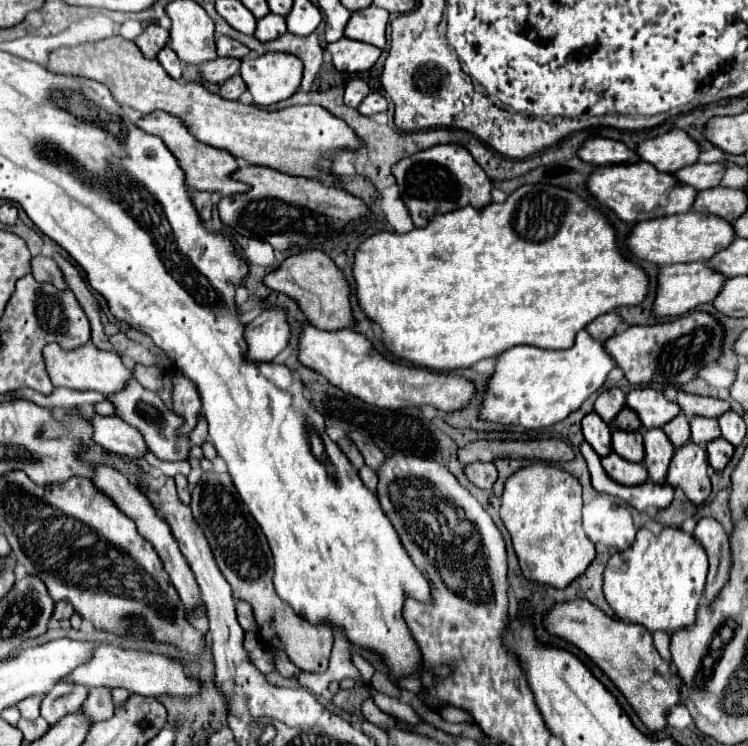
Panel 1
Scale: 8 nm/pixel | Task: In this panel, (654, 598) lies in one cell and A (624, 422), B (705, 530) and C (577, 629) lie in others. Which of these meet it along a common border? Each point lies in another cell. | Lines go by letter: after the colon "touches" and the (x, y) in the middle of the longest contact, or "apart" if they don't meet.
A: apart
B: touches (707, 562)
C: touches (636, 623)

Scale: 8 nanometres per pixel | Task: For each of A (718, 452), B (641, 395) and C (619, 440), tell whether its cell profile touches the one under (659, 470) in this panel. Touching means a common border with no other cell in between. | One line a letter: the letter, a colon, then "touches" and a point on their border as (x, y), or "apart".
A: apart
B: touches (652, 428)
C: touches (643, 447)

